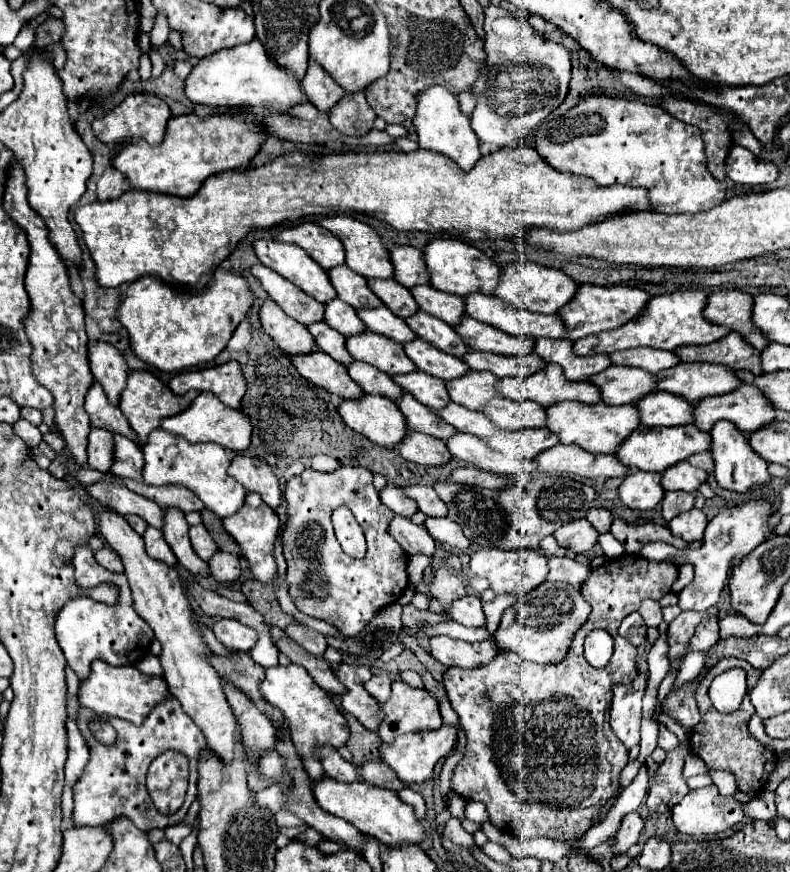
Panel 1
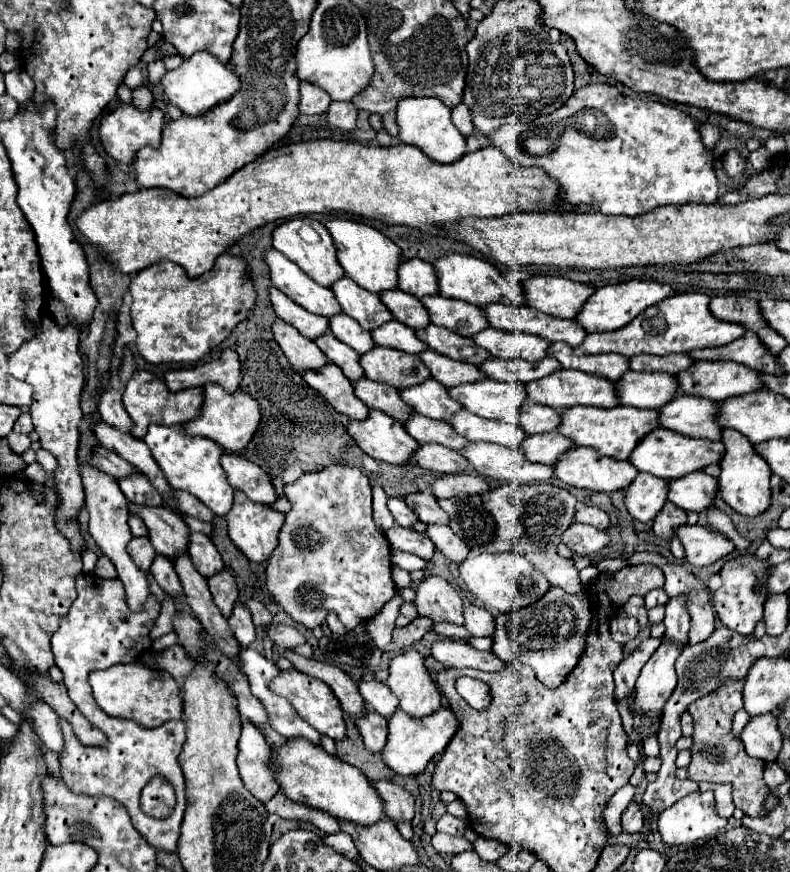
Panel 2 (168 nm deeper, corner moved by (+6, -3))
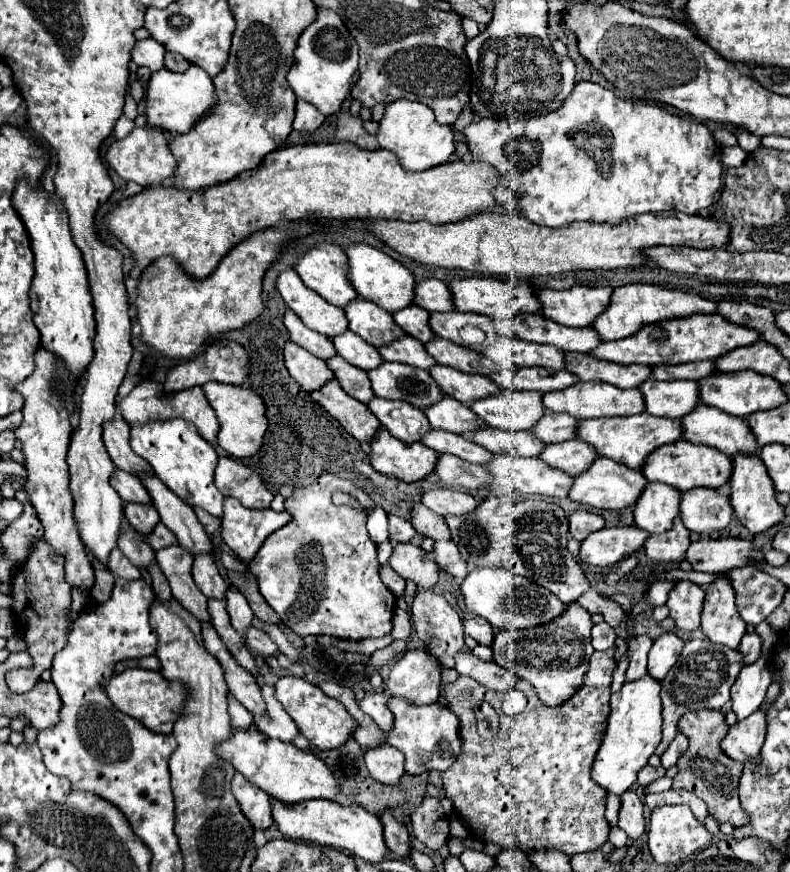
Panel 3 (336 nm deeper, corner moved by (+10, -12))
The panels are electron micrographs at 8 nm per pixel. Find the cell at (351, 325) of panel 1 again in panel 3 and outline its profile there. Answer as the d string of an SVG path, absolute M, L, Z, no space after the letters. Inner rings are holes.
M352 331L332 337L332 343L334 343L338 355L344 357L348 363L352 363L358 369L370 371L382 363L378 349L372 347L370 343L366 343L360 335L356 335Z

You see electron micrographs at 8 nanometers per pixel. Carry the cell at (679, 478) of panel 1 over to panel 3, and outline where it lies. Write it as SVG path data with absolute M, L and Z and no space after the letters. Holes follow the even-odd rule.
M696 487L680 493L680 517L688 531L712 533L730 523L730 499L710 487Z

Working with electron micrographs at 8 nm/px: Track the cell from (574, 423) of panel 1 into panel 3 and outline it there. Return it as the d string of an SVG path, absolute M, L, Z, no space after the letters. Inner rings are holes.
M638 413L630 417L608 417L608 419L582 419L576 427L576 435L580 441L594 447L600 457L608 457L626 465L630 469L640 469L646 455L664 443L674 443L682 437L682 427L678 419L652 417L648 413Z

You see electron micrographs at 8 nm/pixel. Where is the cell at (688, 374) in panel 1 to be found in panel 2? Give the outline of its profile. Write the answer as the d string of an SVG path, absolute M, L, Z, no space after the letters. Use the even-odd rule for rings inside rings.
M696 362L678 374L680 390L684 394L714 394L704 396L716 402L762 390L760 374L736 362Z

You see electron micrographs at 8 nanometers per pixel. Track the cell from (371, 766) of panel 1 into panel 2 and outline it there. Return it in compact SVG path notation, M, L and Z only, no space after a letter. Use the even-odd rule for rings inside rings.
M374 782L380 800L384 800L386 816L394 822L410 822L414 818L414 796L394 782Z

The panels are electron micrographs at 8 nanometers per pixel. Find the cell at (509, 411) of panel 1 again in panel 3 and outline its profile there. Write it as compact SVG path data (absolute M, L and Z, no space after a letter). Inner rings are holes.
M544 413L544 417L534 425L532 435L542 443L560 443L572 439L576 433L578 419L568 417L566 413Z

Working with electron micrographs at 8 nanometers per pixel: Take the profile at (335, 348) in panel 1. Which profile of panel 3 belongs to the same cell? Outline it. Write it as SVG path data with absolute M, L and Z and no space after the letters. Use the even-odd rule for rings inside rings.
M340 355L330 357L326 363L328 363L328 367L334 371L334 375L336 375L336 379L340 381L342 389L344 389L350 397L354 397L354 399L358 399L358 401L362 401L362 403L368 403L368 401L374 397L372 387L370 387L370 379L368 379L368 373L366 373L366 371L350 365L350 363L344 361Z

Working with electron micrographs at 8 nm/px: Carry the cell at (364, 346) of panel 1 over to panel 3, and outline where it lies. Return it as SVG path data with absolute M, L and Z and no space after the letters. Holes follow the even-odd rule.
M384 361L380 367L368 371L368 375L376 397L400 399L418 409L424 409L442 397L426 369Z

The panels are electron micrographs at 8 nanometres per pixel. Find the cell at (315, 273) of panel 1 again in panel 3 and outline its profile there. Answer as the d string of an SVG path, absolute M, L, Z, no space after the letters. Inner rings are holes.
M286 269L278 275L276 289L280 291L286 305L304 321L306 327L334 337L348 329L344 309L330 305L318 293L308 289L294 269Z

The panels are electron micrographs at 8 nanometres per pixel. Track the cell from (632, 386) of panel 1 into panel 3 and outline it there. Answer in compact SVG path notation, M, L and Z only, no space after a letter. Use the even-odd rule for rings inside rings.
M644 381L638 391L644 397L646 413L656 417L680 419L698 405L694 381Z

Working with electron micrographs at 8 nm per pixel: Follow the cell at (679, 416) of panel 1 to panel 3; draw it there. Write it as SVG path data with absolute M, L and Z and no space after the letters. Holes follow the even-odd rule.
M700 403L696 405L694 411L684 415L680 421L682 421L684 439L696 445L708 445L720 449L720 453L728 457L736 453L754 455L758 449L748 423L740 417L722 413L716 407L708 407Z

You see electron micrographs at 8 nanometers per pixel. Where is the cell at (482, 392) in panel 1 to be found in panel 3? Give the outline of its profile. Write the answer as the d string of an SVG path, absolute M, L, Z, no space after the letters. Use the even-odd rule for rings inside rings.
M508 391L474 401L472 411L488 425L504 431L526 431L544 415L540 391Z

